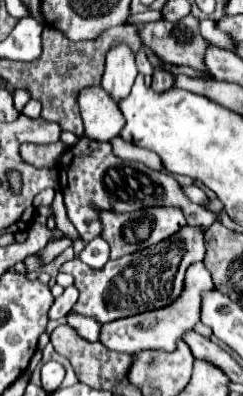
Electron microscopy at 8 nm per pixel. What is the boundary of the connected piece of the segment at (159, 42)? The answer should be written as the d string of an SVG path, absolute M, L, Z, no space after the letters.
M186 16L178 22L160 20L138 26L142 42L152 48L164 62L174 66L190 66L210 74L202 62L202 54L206 54L206 46L210 46L210 42L202 38L198 18Z

